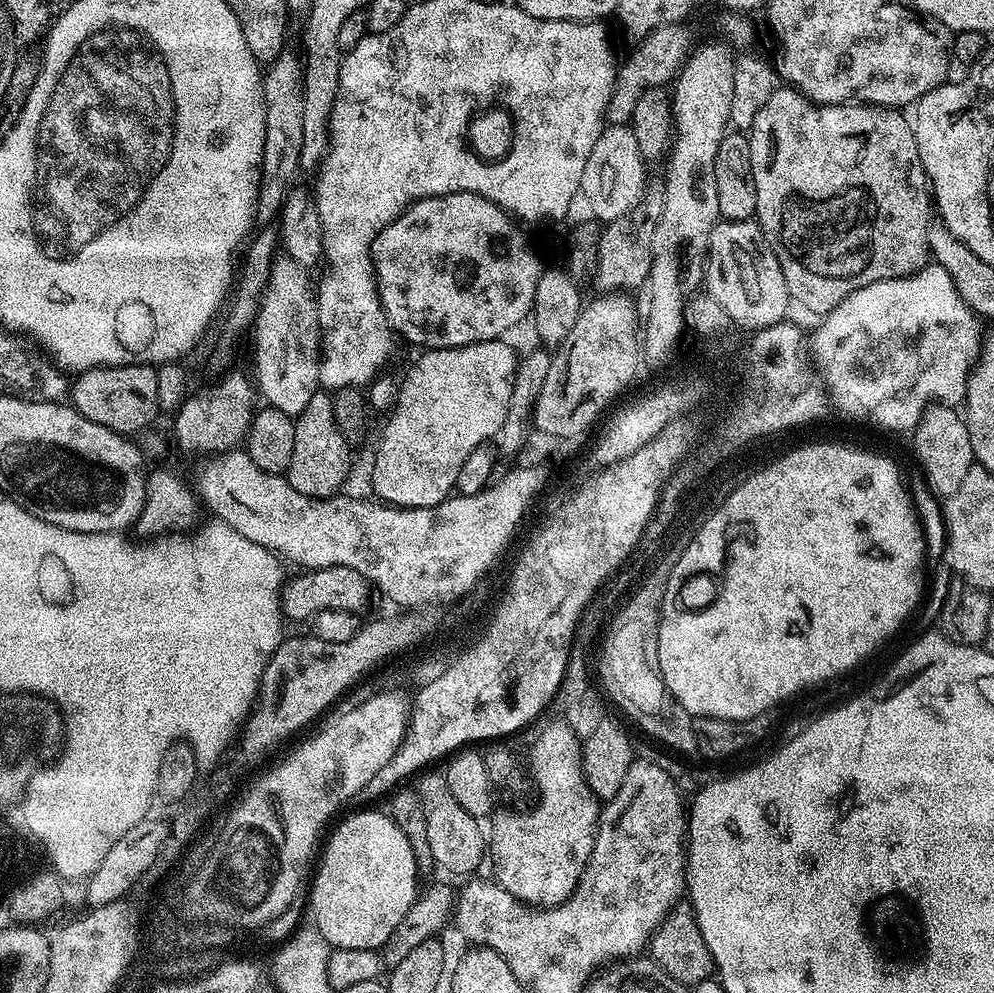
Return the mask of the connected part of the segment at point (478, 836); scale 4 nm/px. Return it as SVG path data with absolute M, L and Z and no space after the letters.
M428 770L418 783L420 801L424 807L426 824L426 841L430 844L430 854L435 860L437 869L445 868L456 876L467 877L475 873L476 867L486 860L486 832L480 829L481 821L477 817L466 814L461 804L450 794L450 786L446 786L446 778L443 771Z

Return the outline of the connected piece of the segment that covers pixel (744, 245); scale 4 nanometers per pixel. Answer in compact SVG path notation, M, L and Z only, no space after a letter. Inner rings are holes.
M721 219L716 223L710 234L708 267L702 284L707 295L722 306L737 329L772 327L789 315L790 297L786 278L782 278L782 266L778 266L778 258L755 219Z

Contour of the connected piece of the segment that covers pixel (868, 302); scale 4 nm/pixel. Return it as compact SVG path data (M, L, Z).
M932 262L914 276L903 276L893 280L874 282L870 286L862 286L858 290L851 292L846 298L842 298L830 311L823 313L821 320L824 321L813 330L812 334L810 332L811 360L819 364L828 364L828 384L832 384L832 396L836 396L836 404L840 404L840 408L844 408L844 412L852 412L852 416L868 416L868 426L873 429L885 428L888 432L905 432L905 434L908 434L915 429L917 421L920 420L920 413L933 399L931 396L935 392L937 401L949 406L963 405L965 390L968 388L970 369L973 367L973 360L977 355L975 352L978 352L976 326L973 319L975 320L973 311L958 294L954 282L946 274L943 263Z

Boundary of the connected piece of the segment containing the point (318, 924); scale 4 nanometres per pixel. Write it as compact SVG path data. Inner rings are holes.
M383 811L356 812L337 826L336 833L324 848L324 861L312 884L311 923L332 948L383 949L396 927L406 918L412 903L418 899L416 880L415 854L406 834L402 834L402 830L398 830L398 826Z

